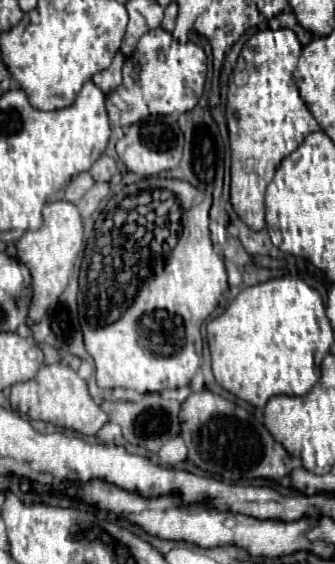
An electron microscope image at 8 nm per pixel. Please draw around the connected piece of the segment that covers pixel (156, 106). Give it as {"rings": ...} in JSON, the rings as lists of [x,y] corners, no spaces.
{"rings":[[[163,28],[145,34],[135,52],[123,64],[123,84],[106,96],[110,123],[125,128],[141,118],[147,118],[149,114],[183,114],[193,110],[205,88],[205,58],[207,56],[199,44],[181,44]]]}

